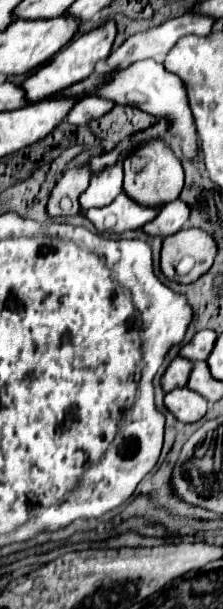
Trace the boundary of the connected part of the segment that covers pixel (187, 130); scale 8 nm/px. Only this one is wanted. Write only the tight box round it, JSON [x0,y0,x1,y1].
[58,60,196,162]

